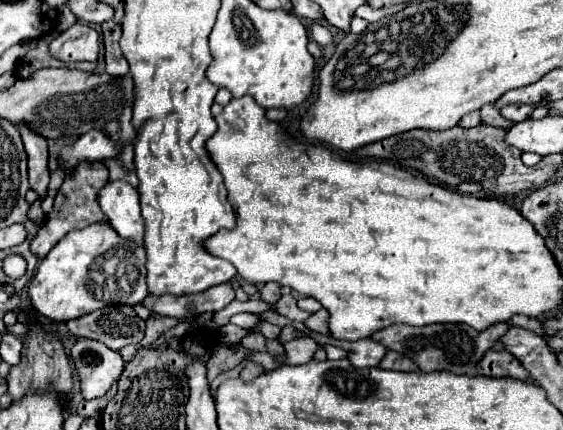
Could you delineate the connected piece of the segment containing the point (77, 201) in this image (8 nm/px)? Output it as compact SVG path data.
M81 161L77 165L77 169L65 177L61 189L57 191L55 195L55 203L53 203L53 211L47 215L43 227L39 229L39 233L35 235L35 239L31 241L31 251L43 259L55 245L59 239L63 239L69 231L75 231L75 229L83 229L91 223L97 223L97 221L105 221L99 205L97 205L97 193L101 189L101 185L105 185L105 181L109 179L109 171L105 169L103 163L87 163L87 161Z

